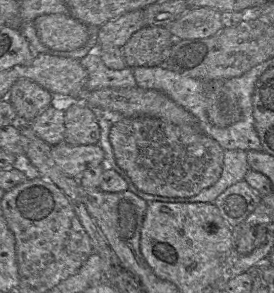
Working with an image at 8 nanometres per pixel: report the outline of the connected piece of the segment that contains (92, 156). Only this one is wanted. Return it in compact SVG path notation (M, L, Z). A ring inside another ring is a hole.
M62 143L52 146L51 155L62 172L76 179L88 168L105 166L105 153L99 145L72 146Z

